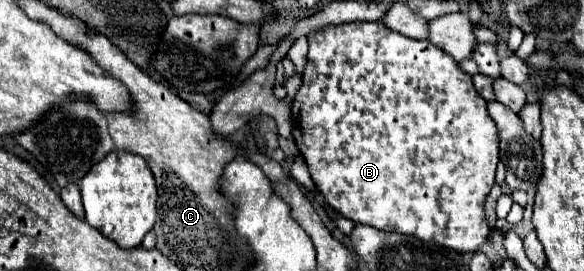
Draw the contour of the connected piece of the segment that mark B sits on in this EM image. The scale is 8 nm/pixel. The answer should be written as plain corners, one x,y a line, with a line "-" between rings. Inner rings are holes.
380,21
344,23
338,27
328,25
322,31
316,31
314,35
310,35
308,41
310,41
310,53
308,53
308,63
302,75
302,87
298,89
292,101
292,125
294,125
296,147
300,149
304,161
308,163
312,181
316,183
316,187
320,189
328,205
340,215
344,215
346,219
352,219
354,223
370,225
376,229
388,229
396,233
408,233
408,235
420,237
422,241
432,241
432,243
456,249
458,253
480,249
486,243
486,237
490,231
484,217
484,201
494,185
494,173
500,161
500,147
498,147
498,127
486,111
486,101
474,89
472,77
466,71
462,71
458,61
452,59
440,47
432,45
430,41
408,39
388,29

